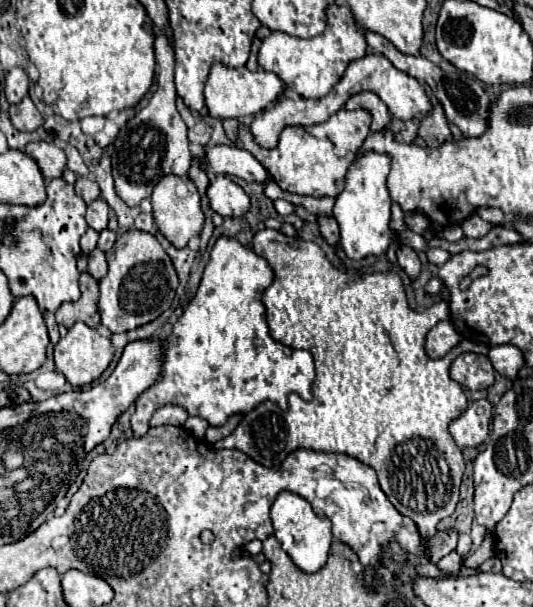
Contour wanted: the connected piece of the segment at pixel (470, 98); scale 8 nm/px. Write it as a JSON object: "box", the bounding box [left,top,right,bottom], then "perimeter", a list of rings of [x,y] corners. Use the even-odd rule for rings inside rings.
{"box":[365,31,491,137],"perimeter":[[[365,31],[365,37],[367,37],[367,43],[369,43],[375,51],[379,51],[379,53],[383,53],[387,59],[391,59],[391,63],[395,63],[395,67],[399,67],[401,71],[407,71],[411,77],[415,77],[415,79],[419,79],[419,81],[425,81],[425,83],[431,87],[431,91],[435,93],[435,97],[441,101],[447,119],[463,133],[463,137],[481,137],[481,135],[487,131],[489,105],[491,105],[491,101],[489,101],[487,93],[483,91],[481,83],[479,83],[473,75],[459,71],[459,73],[455,73],[455,85],[453,85],[453,79],[447,79],[449,75],[445,75],[445,73],[443,73],[437,65],[433,65],[427,57],[423,57],[423,55],[405,55],[405,53],[397,51],[391,41],[387,41],[385,37],[381,37],[381,35],[377,35],[377,33],[371,33],[371,31]]]}

